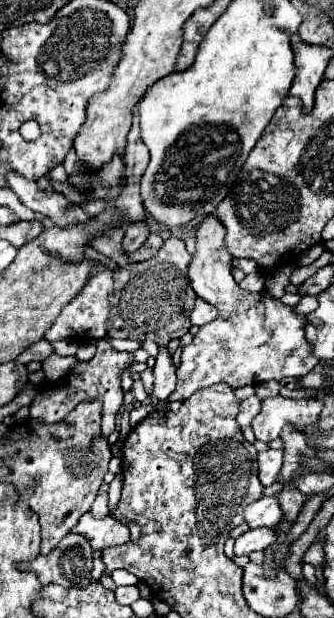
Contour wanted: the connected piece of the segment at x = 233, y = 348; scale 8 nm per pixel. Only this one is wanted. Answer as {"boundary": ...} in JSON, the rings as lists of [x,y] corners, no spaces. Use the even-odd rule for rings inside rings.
{"boundary":[[[207,216],[197,228],[197,252],[189,266],[191,286],[199,298],[219,310],[217,320],[199,328],[189,346],[183,348],[179,380],[169,402],[183,402],[193,392],[215,382],[229,382],[233,388],[281,380],[285,376],[301,378],[317,364],[305,340],[305,316],[297,316],[291,306],[271,298],[267,292],[245,292],[231,276],[231,254],[223,246],[225,228],[215,216]]]}

